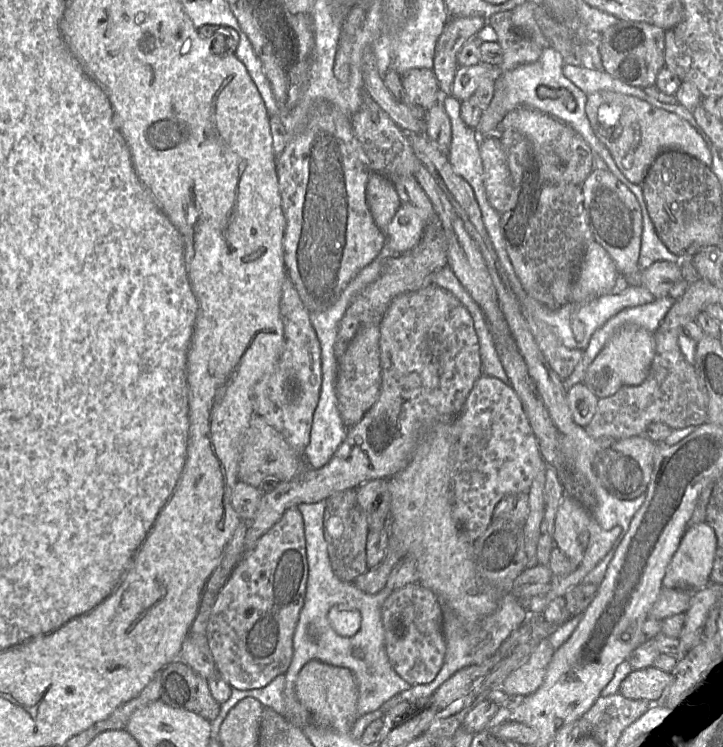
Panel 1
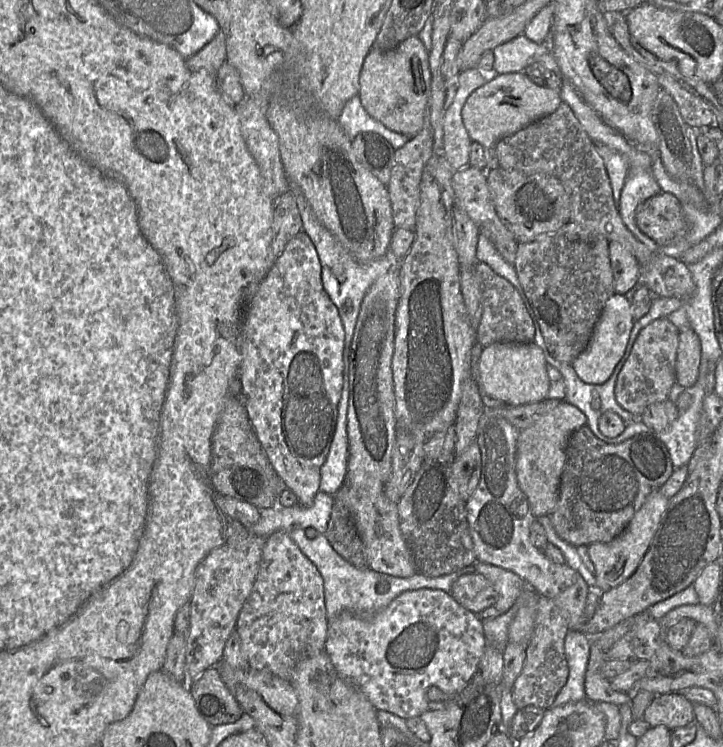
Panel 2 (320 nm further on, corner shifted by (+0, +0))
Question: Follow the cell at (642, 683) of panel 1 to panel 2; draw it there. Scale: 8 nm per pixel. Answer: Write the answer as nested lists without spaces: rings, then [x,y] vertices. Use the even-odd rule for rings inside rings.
[[[681,692],[655,695],[643,719],[650,727],[662,725],[672,731],[695,722],[693,704]]]

